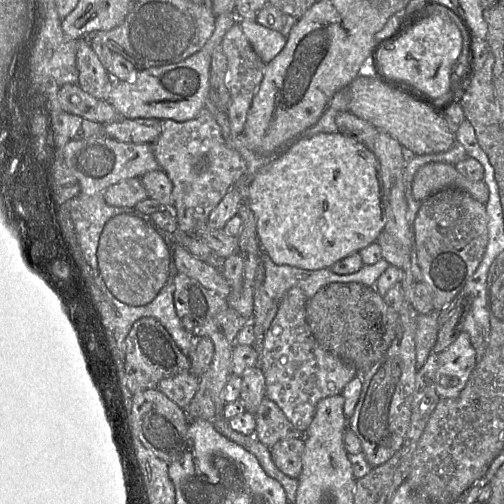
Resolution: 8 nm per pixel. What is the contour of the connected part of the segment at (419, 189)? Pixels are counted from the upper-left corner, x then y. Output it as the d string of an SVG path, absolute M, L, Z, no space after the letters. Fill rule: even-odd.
M432 162L422 166L412 181L413 198L421 203L445 188L464 190L483 204L489 198L488 187L483 180L471 181L460 174L455 166L446 163Z

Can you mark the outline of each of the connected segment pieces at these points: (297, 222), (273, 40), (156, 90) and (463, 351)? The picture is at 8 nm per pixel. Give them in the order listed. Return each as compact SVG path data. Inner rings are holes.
M340 133L302 138L248 179L246 203L255 215L260 246L277 265L307 270L330 268L337 261L377 241L387 211L381 168L374 153Z
M238 20L249 43L266 64L270 62L285 46L287 37L280 31L260 25L256 20Z
M234 12L216 17L214 29L205 45L187 58L144 70L137 70L125 80L108 83L107 101L113 105L120 117L156 118L187 121L195 118L205 107L209 94L209 73L212 53L229 28L237 21Z
M461 331L455 341L438 354L435 387L439 398L459 397L475 365L476 350L469 334Z

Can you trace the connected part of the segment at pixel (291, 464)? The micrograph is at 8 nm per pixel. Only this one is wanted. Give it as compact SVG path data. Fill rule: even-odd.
M301 438L280 440L269 450L276 467L286 476L298 479L302 470L304 440Z

